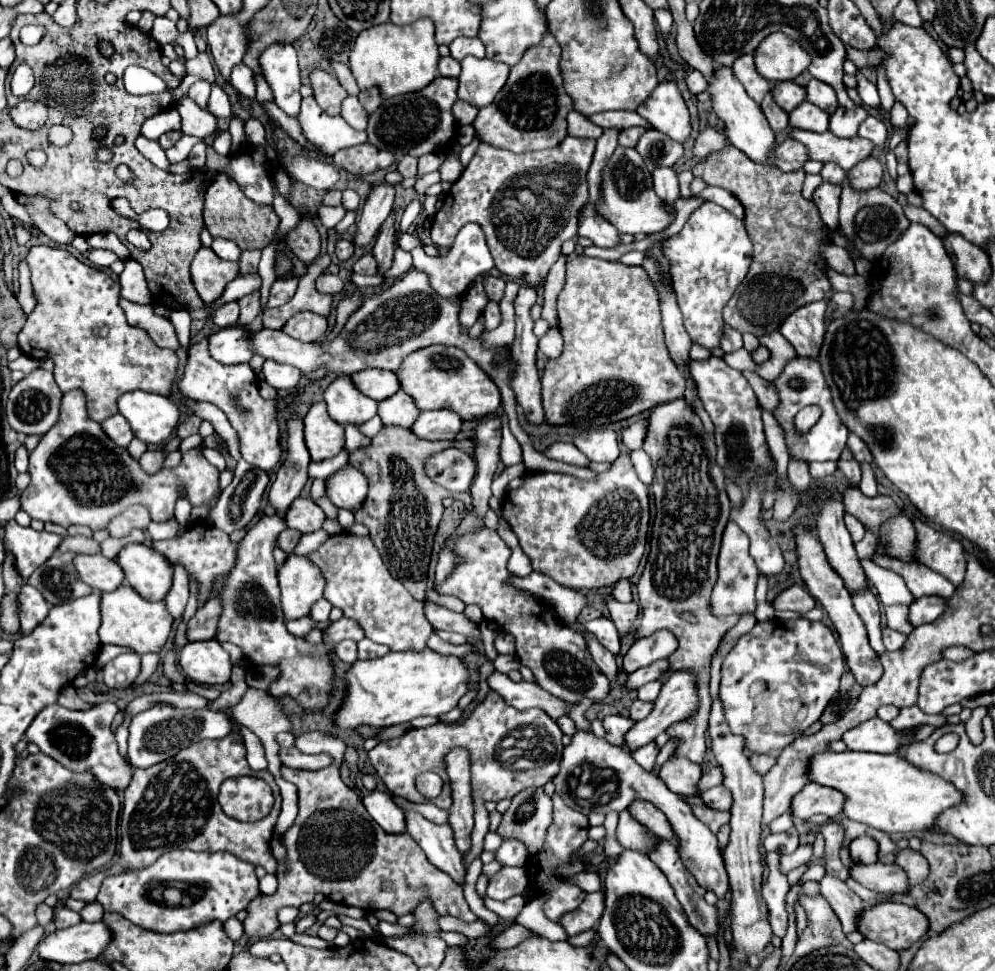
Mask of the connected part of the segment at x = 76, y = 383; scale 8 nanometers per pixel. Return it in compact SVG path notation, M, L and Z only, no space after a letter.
M35 245L27 253L27 263L31 269L33 291L37 297L35 309L29 313L25 331L19 333L19 349L27 357L41 359L43 355L51 355L55 363L55 383L61 393L69 393L73 389L81 389L87 399L87 413L93 421L101 423L107 417L117 413L117 399L135 389L169 395L177 369L177 355L171 349L159 349L153 339L149 339L147 331L129 327L123 309L119 307L119 283L111 279L107 273L83 265L65 249L51 249L47 245Z

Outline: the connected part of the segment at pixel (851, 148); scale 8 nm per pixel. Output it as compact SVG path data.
M791 129L791 139L801 141L809 149L809 157L821 163L837 163L841 169L849 171L853 165L865 161L873 153L873 143L863 137L849 137L841 139L831 131L813 133Z

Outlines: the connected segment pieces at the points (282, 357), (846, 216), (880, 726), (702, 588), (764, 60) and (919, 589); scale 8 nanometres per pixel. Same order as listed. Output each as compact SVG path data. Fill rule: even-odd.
M411 269L403 277L397 279L397 283L389 289L385 289L379 295L369 297L345 323L345 327L339 331L339 335L333 341L327 343L301 343L297 339L291 339L283 331L273 331L273 329L259 329L253 333L253 347L255 353L263 355L265 359L275 359L277 363L289 363L297 367L301 373L309 375L317 371L317 367L325 367L329 373L337 375L351 375L369 367L377 369L389 369L397 371L399 363L405 355L427 347L427 345L447 345L447 347L459 347L463 349L487 375L495 382L501 393L501 406L509 420L509 427L517 441L520 443L523 454L523 463L528 471L559 472L573 475L581 480L591 480L595 478L595 472L554 461L544 454L536 451L529 439L529 436L520 426L517 413L514 393L510 388L511 375L513 375L513 359L507 355L501 367L493 365L495 355L503 349L483 349L479 337L469 339L465 333L461 333L459 327L459 301L453 299L443 299L439 297L427 283L425 273Z
M845 179L843 191L841 191L839 225L845 231L845 235L855 241L859 253L865 259L869 259L869 261L879 259L879 255L885 251L885 247L895 243L901 237L901 231L905 231L905 227L909 227L909 223L911 221L905 217L903 207L899 205L899 201L895 197L891 197L889 193L885 193L881 189L857 193L849 187L849 181Z
M879 717L867 719L859 727L853 727L843 735L845 745L851 751L871 751L871 753L897 753L899 747L913 741L915 729L893 729Z
M683 399L657 405L649 415L649 431L643 445L653 461L655 481L651 491L655 495L655 523L651 535L651 553L645 571L637 583L641 603L641 625L637 637L645 637L659 629L669 629L679 639L677 651L669 657L671 671L689 669L699 681L699 711L693 719L675 723L665 733L677 739L673 757L681 755L697 765L705 759L705 731L709 725L711 697L709 697L709 665L725 633L739 621L739 615L717 619L709 611L709 595L717 583L717 555L721 535L729 523L729 497L725 493L725 477L715 463L715 439L707 435L701 419L693 415ZM689 611L699 621L695 625L679 619L679 613Z
M781 33L765 37L755 51L757 71L767 81L791 81L809 67L807 51Z
M877 555L877 565L887 567L887 569L895 571L897 575L901 575L905 579L909 591L915 597L923 597L923 595L951 597L953 591L955 591L955 585L951 585L943 575L931 571L923 563L917 563L917 561L905 563L905 561L899 561L899 559L897 561L887 561L887 559L881 559Z

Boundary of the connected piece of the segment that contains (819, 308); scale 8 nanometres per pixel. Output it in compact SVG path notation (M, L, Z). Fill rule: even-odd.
M821 299L797 309L783 321L779 331L795 347L797 355L817 359L817 351L825 339L825 307L827 299Z

